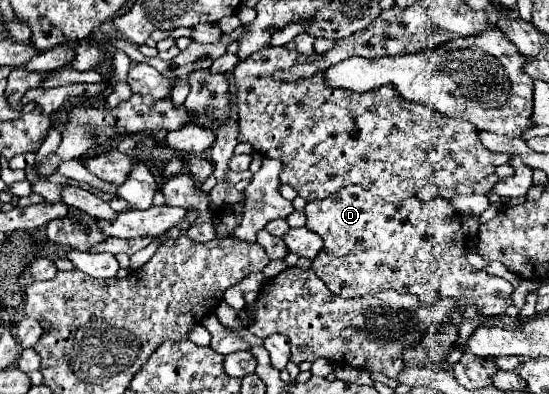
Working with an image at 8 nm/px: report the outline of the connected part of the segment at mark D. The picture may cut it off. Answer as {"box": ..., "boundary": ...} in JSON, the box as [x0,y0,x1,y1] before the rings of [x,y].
{"box":[304,185,512,315],"boundary":[[[348,185],[338,189],[334,195],[322,201],[310,201],[304,209],[306,229],[318,233],[324,241],[322,251],[312,261],[314,273],[326,283],[326,287],[340,297],[358,297],[366,293],[378,293],[384,289],[394,289],[398,293],[420,295],[424,303],[434,303],[442,297],[456,297],[460,301],[476,299],[486,301],[484,307],[478,307],[486,315],[502,315],[512,305],[512,283],[502,277],[492,277],[484,271],[474,269],[468,259],[468,235],[462,229],[462,217],[444,197],[434,197],[432,201],[422,201],[410,197],[402,203],[388,203],[378,195],[362,189],[360,185]]]}

